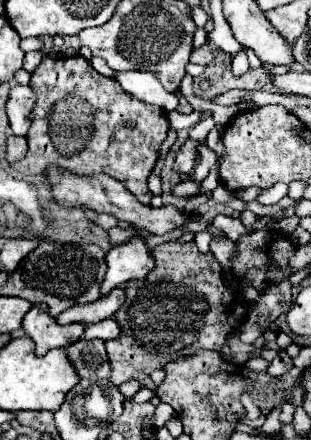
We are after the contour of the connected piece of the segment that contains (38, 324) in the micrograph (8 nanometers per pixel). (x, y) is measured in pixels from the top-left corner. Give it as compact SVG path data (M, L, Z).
M33 305L29 313L23 317L21 325L27 333L27 337L35 343L35 355L41 357L51 349L67 347L73 341L83 337L85 325L71 323L71 325L57 325L53 317L49 317L47 305Z

